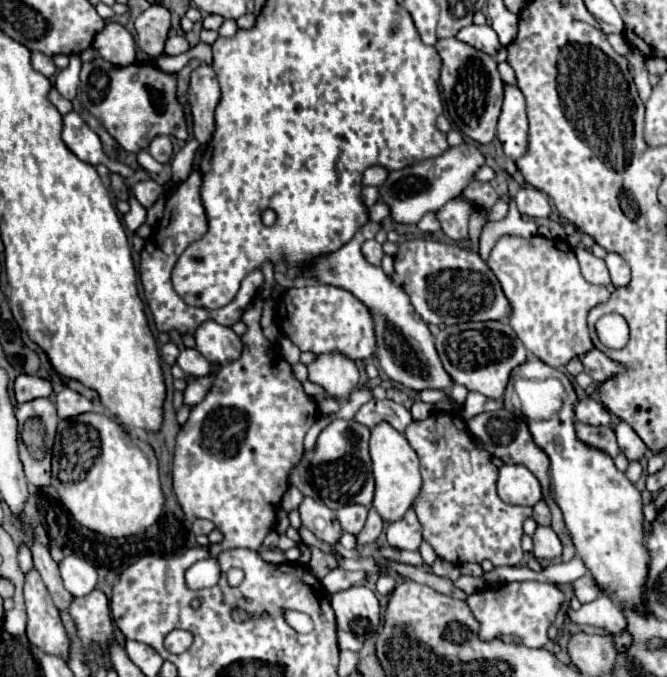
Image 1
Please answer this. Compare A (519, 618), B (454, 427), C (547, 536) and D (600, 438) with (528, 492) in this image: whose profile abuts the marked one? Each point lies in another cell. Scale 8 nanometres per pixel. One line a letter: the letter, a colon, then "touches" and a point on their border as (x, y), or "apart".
A: apart
B: touches (502, 499)
C: apart
D: apart

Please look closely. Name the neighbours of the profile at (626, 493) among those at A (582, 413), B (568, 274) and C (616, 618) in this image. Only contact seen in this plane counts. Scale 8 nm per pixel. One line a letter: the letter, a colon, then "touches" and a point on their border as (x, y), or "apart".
A: touches (573, 410)
B: touches (546, 363)
C: touches (612, 599)

